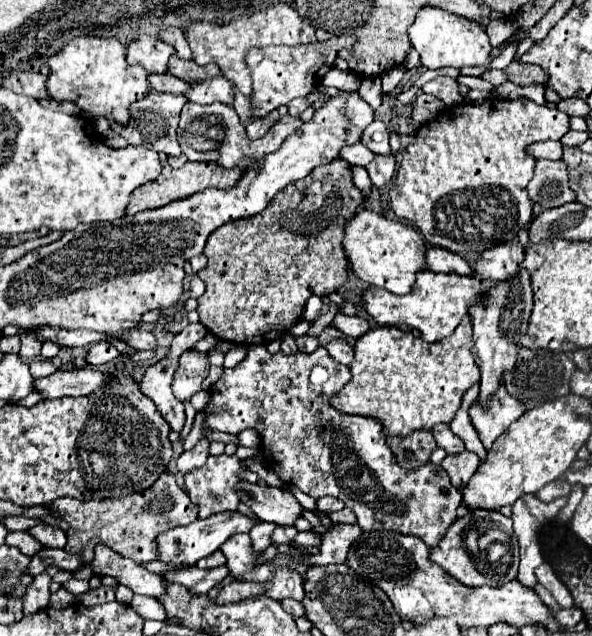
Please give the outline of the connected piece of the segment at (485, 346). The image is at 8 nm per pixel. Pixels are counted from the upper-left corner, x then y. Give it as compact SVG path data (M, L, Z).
M518 238L494 246L480 254L476 262L476 274L482 278L490 278L498 282L482 304L474 304L470 310L472 326L474 326L474 358L482 372L480 380L480 394L476 404L486 408L500 386L500 380L506 370L516 366L518 358L518 338L528 330L530 314L532 314L532 288L530 288L530 274L520 266L524 258L524 248Z

